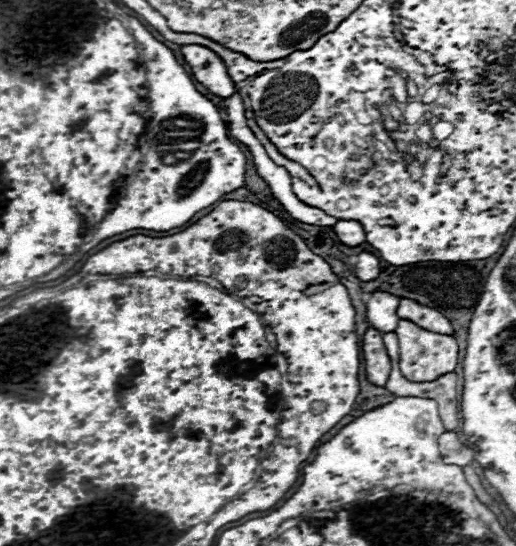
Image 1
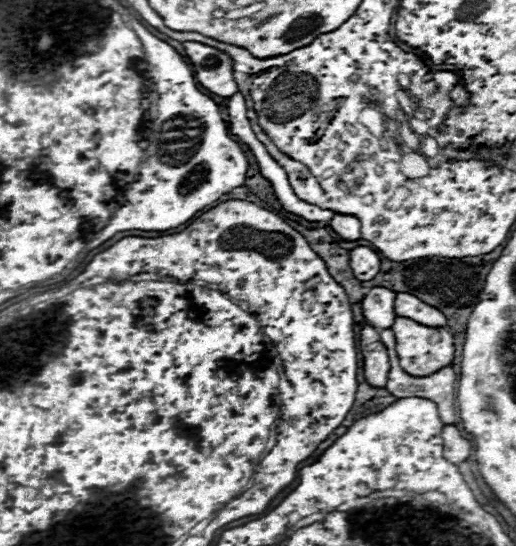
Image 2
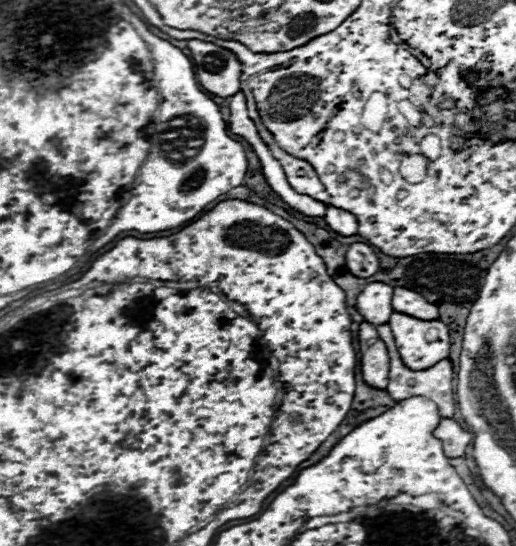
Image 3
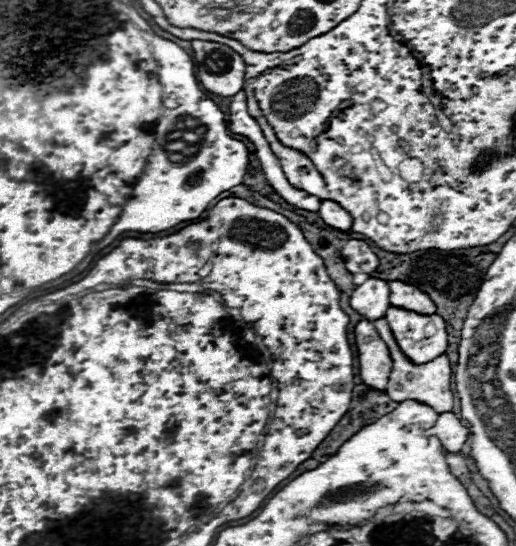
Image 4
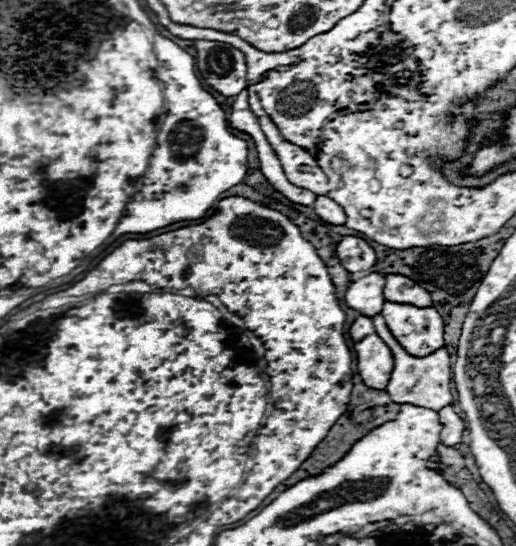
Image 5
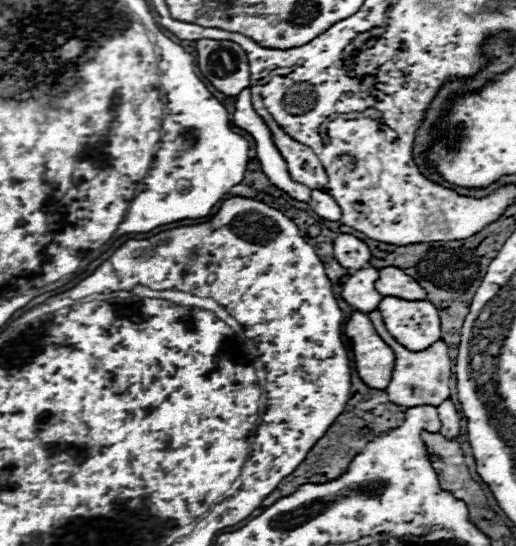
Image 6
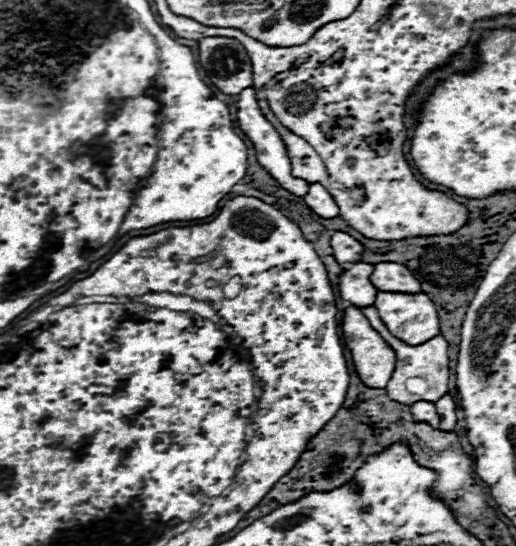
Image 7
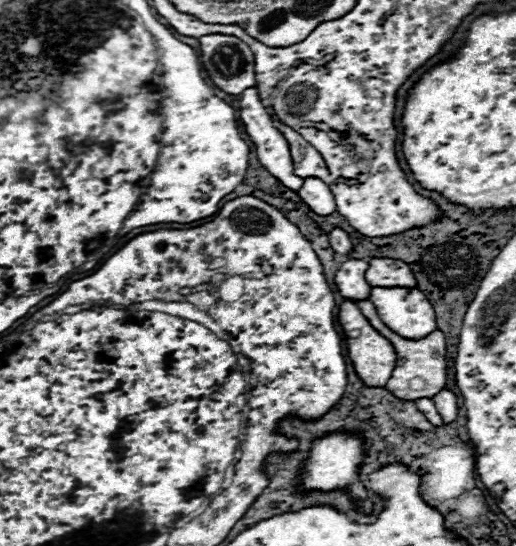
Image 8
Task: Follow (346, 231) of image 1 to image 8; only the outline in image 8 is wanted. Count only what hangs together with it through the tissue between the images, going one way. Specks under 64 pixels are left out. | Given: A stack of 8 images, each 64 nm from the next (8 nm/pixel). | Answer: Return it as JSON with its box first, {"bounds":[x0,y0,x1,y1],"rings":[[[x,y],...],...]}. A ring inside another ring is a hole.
{"bounds":[298,178,336,216],"rings":[[[304,178],[302,188],[298,190],[298,196],[310,206],[312,212],[320,216],[328,216],[336,210],[334,194],[330,192],[328,184],[324,184],[320,178]]]}

